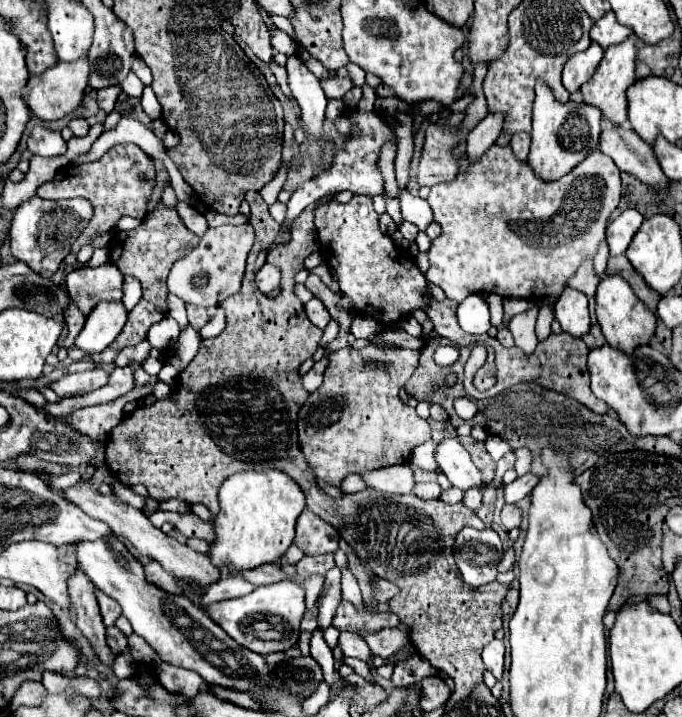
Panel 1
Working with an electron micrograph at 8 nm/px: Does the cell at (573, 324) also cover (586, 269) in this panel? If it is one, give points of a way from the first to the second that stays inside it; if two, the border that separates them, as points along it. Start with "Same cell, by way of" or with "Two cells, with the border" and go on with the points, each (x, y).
Two cells, with the border (566, 287), (574, 288), (575, 290), (580, 290), (581, 292), (583, 292), (583, 294), (586, 294), (587, 298), (589, 299)

